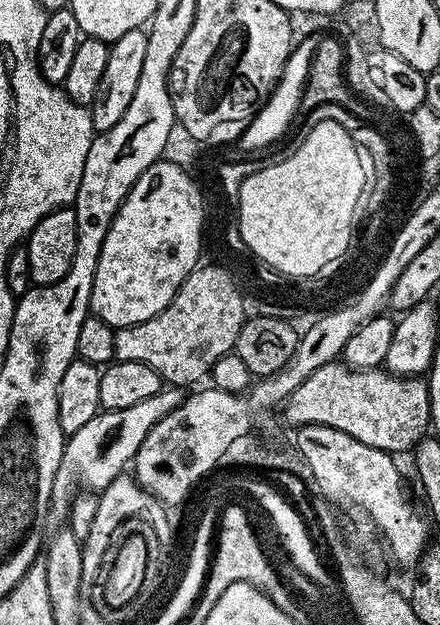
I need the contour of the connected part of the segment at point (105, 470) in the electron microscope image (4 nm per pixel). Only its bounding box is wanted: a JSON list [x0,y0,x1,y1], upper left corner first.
[47,387,185,526]

